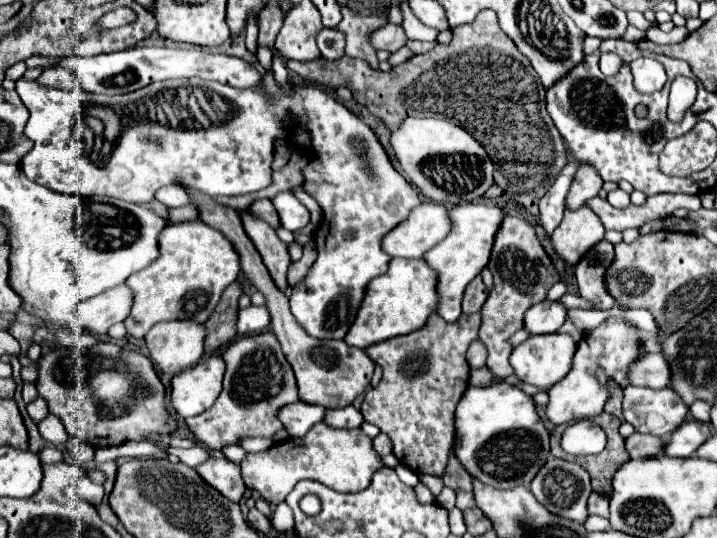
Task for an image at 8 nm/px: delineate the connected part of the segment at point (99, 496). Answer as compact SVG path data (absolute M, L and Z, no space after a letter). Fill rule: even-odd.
M83 476L83 478L79 480L77 492L79 492L81 498L85 498L85 500L87 500L89 504L93 504L93 506L99 506L105 495L103 486L97 484L97 482L93 482L89 476Z

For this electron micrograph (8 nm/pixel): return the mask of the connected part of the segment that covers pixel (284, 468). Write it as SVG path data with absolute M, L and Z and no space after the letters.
M319 422L301 438L291 438L265 452L247 454L241 464L241 474L247 488L257 490L269 504L279 504L303 478L325 482L325 486L337 492L361 492L371 484L373 472L383 466L381 456L373 448L373 440L359 428L329 428L329 424Z

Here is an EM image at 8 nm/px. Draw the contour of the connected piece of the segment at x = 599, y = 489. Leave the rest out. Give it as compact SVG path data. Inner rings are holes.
M603 412L601 416L595 418L595 422L607 434L607 446L605 446L605 450L601 454L595 454L595 456L571 456L571 454L563 452L561 444L559 444L561 434L563 434L563 426L557 426L555 434L551 436L551 454L557 456L557 458L563 458L563 460L571 460L571 462L581 464L591 476L593 492L611 498L611 494L613 494L611 478L617 472L617 468L621 468L621 464L625 464L629 460L629 454L625 450L625 438L619 434L619 426L621 426L619 418Z

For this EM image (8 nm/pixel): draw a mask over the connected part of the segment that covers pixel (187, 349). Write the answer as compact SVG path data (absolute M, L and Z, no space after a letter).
M193 320L161 322L147 332L145 344L155 366L163 372L181 372L203 356L205 324Z

